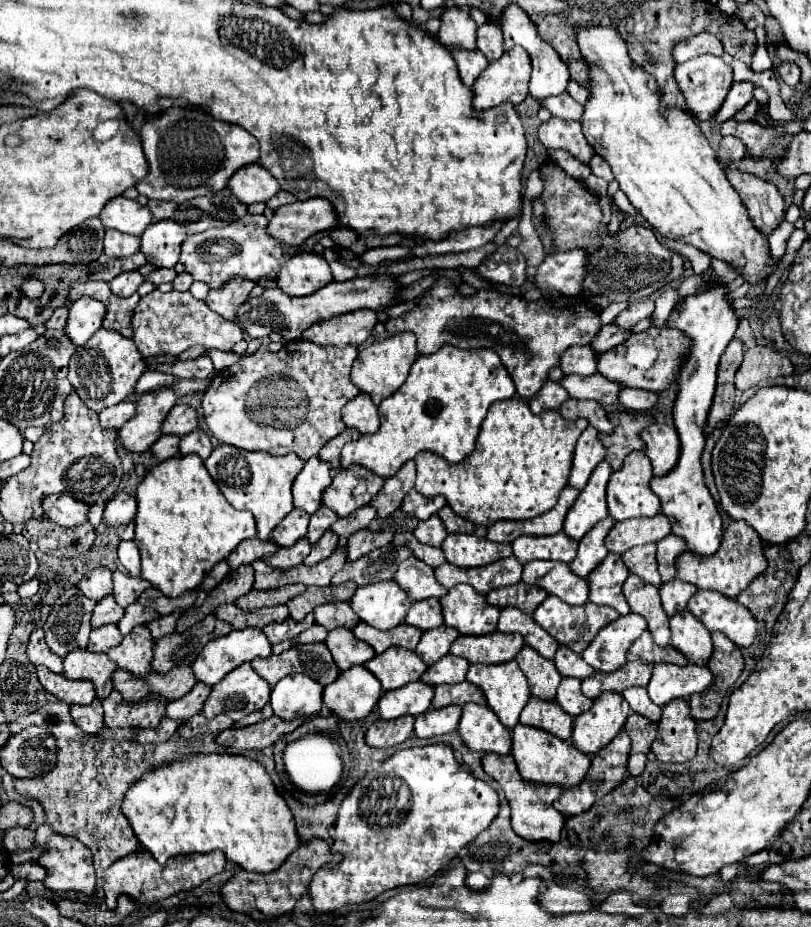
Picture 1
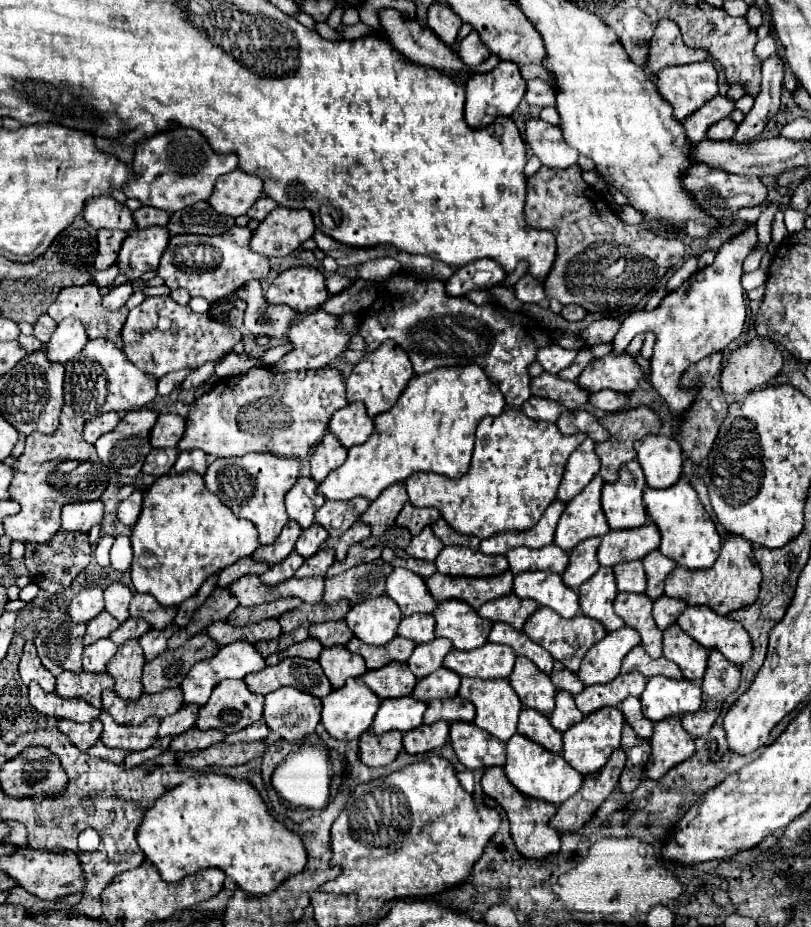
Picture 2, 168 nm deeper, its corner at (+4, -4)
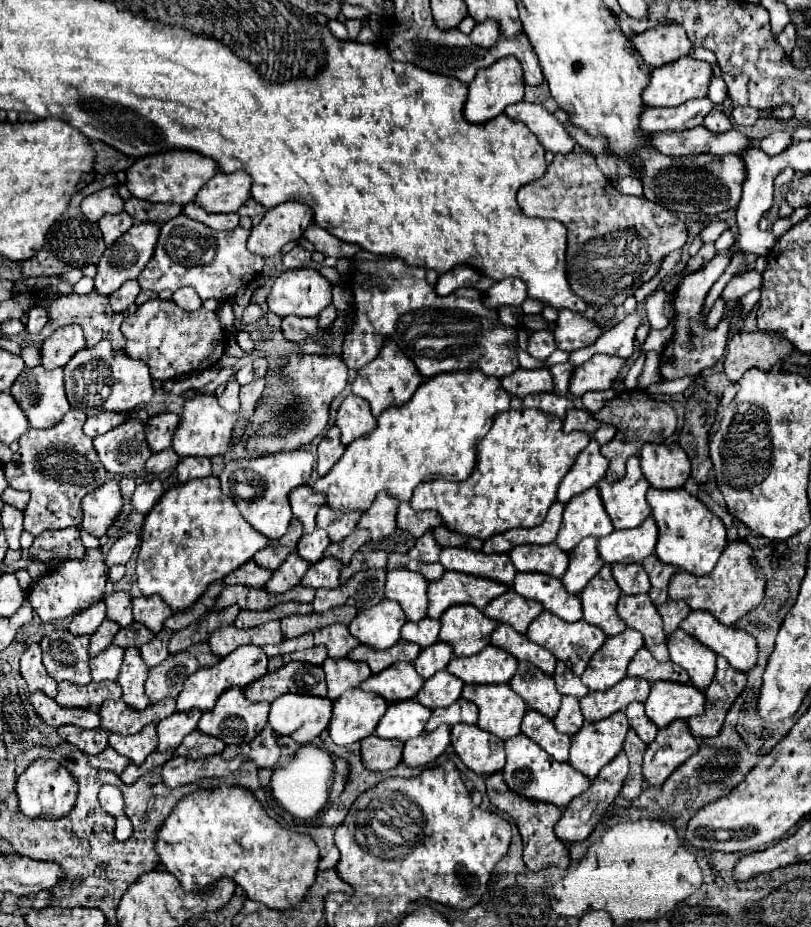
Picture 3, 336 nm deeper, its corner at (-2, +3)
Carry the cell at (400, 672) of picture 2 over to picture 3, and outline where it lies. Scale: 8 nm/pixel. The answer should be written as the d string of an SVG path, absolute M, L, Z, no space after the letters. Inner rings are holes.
M402 661L398 665L386 667L382 673L370 675L360 687L382 695L388 703L394 703L394 701L414 699L422 683L424 679L418 677L414 665Z

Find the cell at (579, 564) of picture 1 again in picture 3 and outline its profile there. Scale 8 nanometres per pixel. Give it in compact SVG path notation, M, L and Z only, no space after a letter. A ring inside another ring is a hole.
M586 537L570 553L570 565L568 565L568 569L566 569L564 577L562 577L562 583L568 589L568 593L578 595L586 587L586 583L602 569L604 561L598 555L596 543L598 543L598 539Z

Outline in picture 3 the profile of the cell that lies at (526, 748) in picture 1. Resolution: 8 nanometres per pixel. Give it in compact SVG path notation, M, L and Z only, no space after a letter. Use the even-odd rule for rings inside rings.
M524 733L506 739L506 767L502 769L502 773L504 781L514 793L536 801L552 803L556 807L566 807L574 797L580 797L590 787L590 779L586 775L578 773L568 763L554 761L546 751L538 749L538 745L534 745L534 741L530 741L530 737L526 737Z

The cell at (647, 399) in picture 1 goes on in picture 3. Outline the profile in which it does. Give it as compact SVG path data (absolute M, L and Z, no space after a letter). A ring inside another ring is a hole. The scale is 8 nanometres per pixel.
M608 389L608 391L594 391L594 393L584 393L582 395L582 403L586 407L586 411L590 413L596 413L598 409L602 409L610 399L616 397L616 391L614 389Z

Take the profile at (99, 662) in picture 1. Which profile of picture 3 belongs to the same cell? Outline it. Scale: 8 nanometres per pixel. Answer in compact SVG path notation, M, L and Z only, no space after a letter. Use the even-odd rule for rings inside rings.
M60 681L56 701L62 707L86 707L98 711L106 699L120 697L122 689L116 681L92 681L90 685L70 685L70 681Z

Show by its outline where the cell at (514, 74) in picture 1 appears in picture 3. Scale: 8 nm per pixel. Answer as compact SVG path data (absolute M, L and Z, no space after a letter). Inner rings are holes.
M502 57L490 65L490 69L480 69L478 77L468 85L468 99L464 105L464 117L470 123L484 123L504 113L510 103L520 103L524 99L524 81L522 81L522 65L514 61L514 57Z

